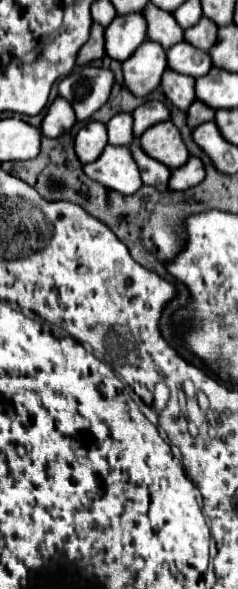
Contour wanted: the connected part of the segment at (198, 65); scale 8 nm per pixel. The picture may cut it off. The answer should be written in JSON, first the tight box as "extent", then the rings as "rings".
{"extent":[167,41,211,77],"rings":[[[185,41],[167,49],[167,67],[171,71],[189,75],[189,77],[203,77],[211,69],[209,55],[193,45],[185,45]]]}

